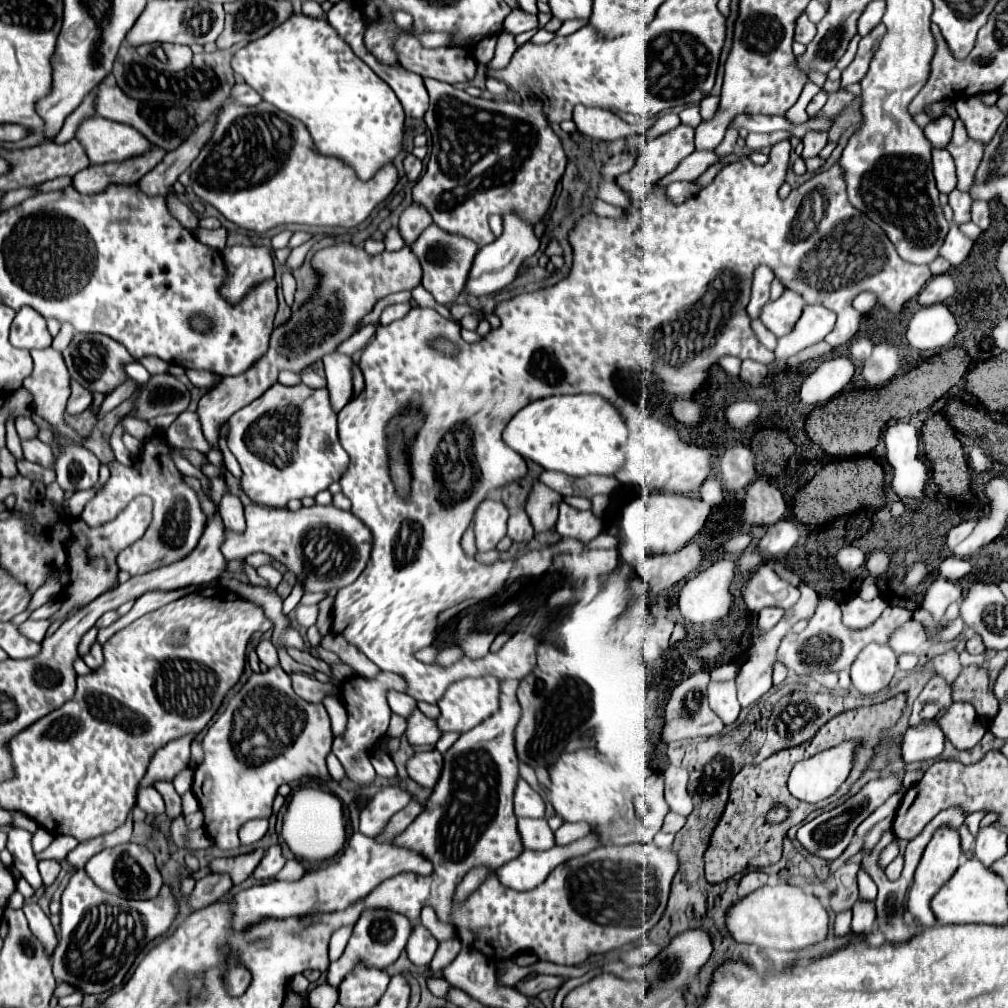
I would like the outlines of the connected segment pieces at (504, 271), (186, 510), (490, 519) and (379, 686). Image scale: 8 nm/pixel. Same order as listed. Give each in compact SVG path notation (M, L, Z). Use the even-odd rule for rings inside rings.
M512 212L502 214L502 228L504 228L502 234L492 244L480 248L480 252L476 254L474 266L472 266L468 282L466 282L468 294L484 296L484 294L492 294L492 292L502 290L504 286L508 286L516 278L520 264L538 250L540 240L536 238L534 228L528 226L528 222L520 214L516 214L516 212L514 214Z
M156 432L150 440L144 442L142 454L130 466L124 466L118 460L108 462L110 480L84 506L84 512L82 512L84 522L88 522L88 526L100 526L100 524L116 518L116 514L136 494L146 494L154 500L154 518L152 518L152 524L148 526L146 534L136 544L122 550L118 556L120 570L126 570L132 576L146 574L150 570L166 566L168 562L176 562L176 560L188 556L204 532L206 514L202 512L198 494L184 482L184 474L176 468L176 464L172 460L174 452L182 454L196 468L202 468L206 464L206 454L202 454L198 450L176 448L166 440L166 436L162 432Z
M486 498L474 516L474 536L478 552L494 550L496 544L506 536L508 508L502 502Z
M380 672L376 678L356 678L356 680L348 680L342 684L342 694L340 700L344 702L346 710L348 710L348 730L344 734L344 738L336 738L332 752L340 758L340 762L344 764L346 776L350 780L354 780L356 784L370 784L376 776L368 754L364 752L366 748L372 746L372 742L378 740L378 736L384 736L390 724L390 706L388 706L388 698L386 694L390 690L396 692L406 692L408 690L408 682L402 674L394 674L394 672Z

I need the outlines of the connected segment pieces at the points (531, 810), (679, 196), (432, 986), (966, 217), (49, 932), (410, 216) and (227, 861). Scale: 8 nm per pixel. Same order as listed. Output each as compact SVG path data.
M518 780L516 792L514 792L514 812L518 818L544 818L544 800L536 790L530 788L526 780Z
M672 182L672 184L668 184L666 194L672 202L682 204L684 200L696 196L700 190L702 190L702 186L698 186L696 182Z
M428 976L426 982L428 982L428 990L434 996L440 996L440 998L444 998L446 992L448 992L448 988L450 988L450 984L444 978L440 978L440 976Z
M952 190L948 194L948 204L954 210L954 224L966 224L970 222L970 206L972 206L972 198L966 192L960 190Z
M36 902L26 904L22 910L24 910L26 918L28 918L28 924L30 924L32 934L42 942L42 946L44 946L46 954L48 954L48 956L52 956L52 952L54 952L54 948L56 948L58 940L56 940L54 928L52 928L52 924L50 924L50 918L40 910L40 906L38 906Z
M412 202L410 206L404 208L404 212L400 214L400 234L406 238L406 244L414 242L420 232L432 224L432 216L428 214L428 210L422 206L422 204L416 204Z
M256 848L250 854L242 854L242 856L232 856L232 858L214 858L210 862L212 872L228 872L234 880L234 884L242 884L252 872L254 868L260 864L264 856L262 848Z

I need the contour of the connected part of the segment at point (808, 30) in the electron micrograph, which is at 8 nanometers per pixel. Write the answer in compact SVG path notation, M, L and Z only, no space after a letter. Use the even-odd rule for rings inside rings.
M802 14L796 24L796 40L802 44L810 44L814 36L816 36L816 26L806 18L806 14Z

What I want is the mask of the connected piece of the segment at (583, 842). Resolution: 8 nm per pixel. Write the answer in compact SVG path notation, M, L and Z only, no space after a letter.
M590 832L588 836L580 838L580 842L572 842L568 846L554 846L552 850L542 850L542 852L524 850L524 854L520 858L516 858L500 868L500 880L504 882L504 886L508 886L512 890L532 890L558 864L564 864L566 860L570 860L574 856L588 854L600 846L602 846L600 836L596 832Z

